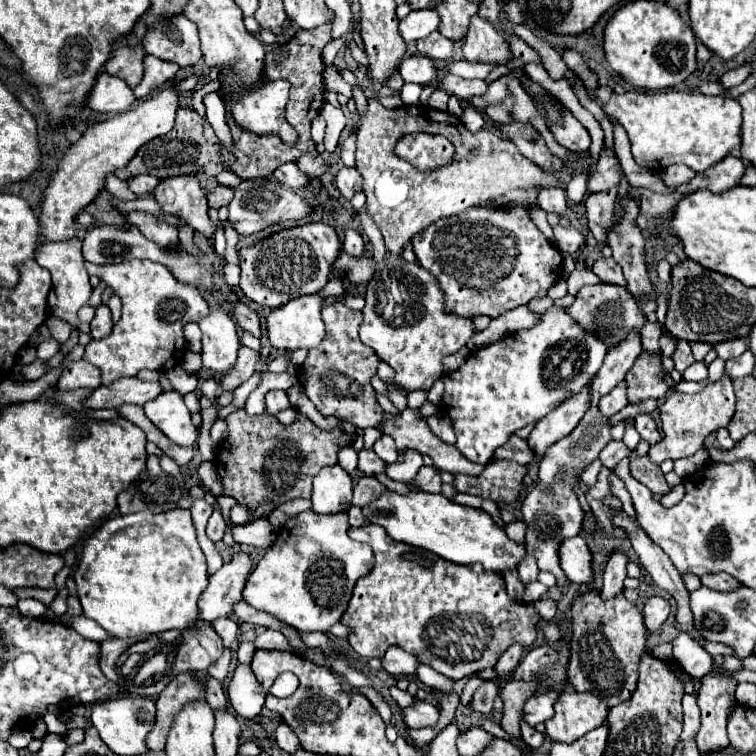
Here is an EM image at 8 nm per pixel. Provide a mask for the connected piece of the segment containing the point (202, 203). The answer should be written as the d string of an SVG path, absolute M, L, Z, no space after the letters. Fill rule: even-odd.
M175 176L161 180L155 188L155 200L165 214L183 218L189 226L205 236L215 234L215 224L207 216L207 198L195 176Z

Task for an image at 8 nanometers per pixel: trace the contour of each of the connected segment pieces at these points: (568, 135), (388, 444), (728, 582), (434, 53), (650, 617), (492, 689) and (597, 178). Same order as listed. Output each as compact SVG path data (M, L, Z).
M563 108L563 124L561 126L553 126L551 132L555 136L555 140L573 152L583 152L589 150L591 146L591 136L589 132L583 128L583 124L571 114L567 108Z
M381 436L377 442L375 442L375 454L385 462L385 464L393 464L397 460L397 448L393 444L393 440L389 436Z
M719 572L719 574L711 574L711 576L701 576L701 582L713 590L719 590L719 592L729 592L729 590L735 590L739 588L739 582L727 574L727 572Z
M431 32L427 38L417 40L417 52L431 60L449 60L453 56L453 42L439 32Z
M649 598L643 606L643 616L645 616L647 630L661 630L669 612L671 612L671 606L665 598Z
M487 680L487 682L483 682L481 688L475 690L469 708L473 712L479 712L479 714L491 714L493 712L493 700L497 698L497 694L499 694L499 686L495 684L495 680Z
M603 150L597 160L595 172L587 176L587 192L593 194L593 192L601 192L601 190L619 186L619 176L621 176L621 168L619 168L617 156L609 150Z

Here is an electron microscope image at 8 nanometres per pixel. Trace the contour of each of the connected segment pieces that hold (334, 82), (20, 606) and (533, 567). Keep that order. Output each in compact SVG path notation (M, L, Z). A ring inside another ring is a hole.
M327 66L325 68L325 86L327 90L335 90L336 93L341 93L347 98L353 98L353 88L339 74L335 66Z
M19 600L17 602L17 610L21 616L27 616L27 618L37 618L45 612L45 604L39 602L39 600Z
M527 552L527 556L523 556L523 564L519 564L517 572L519 572L519 578L523 580L523 584L529 584L531 580L537 580L539 568L537 568L535 556L531 556L531 554Z

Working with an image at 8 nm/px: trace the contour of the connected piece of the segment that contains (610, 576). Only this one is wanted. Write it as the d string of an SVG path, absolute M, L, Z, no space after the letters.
M615 550L605 566L605 574L603 574L603 588L601 594L603 598L611 598L617 596L623 590L623 580L627 576L625 566L629 562L629 554L623 550Z

